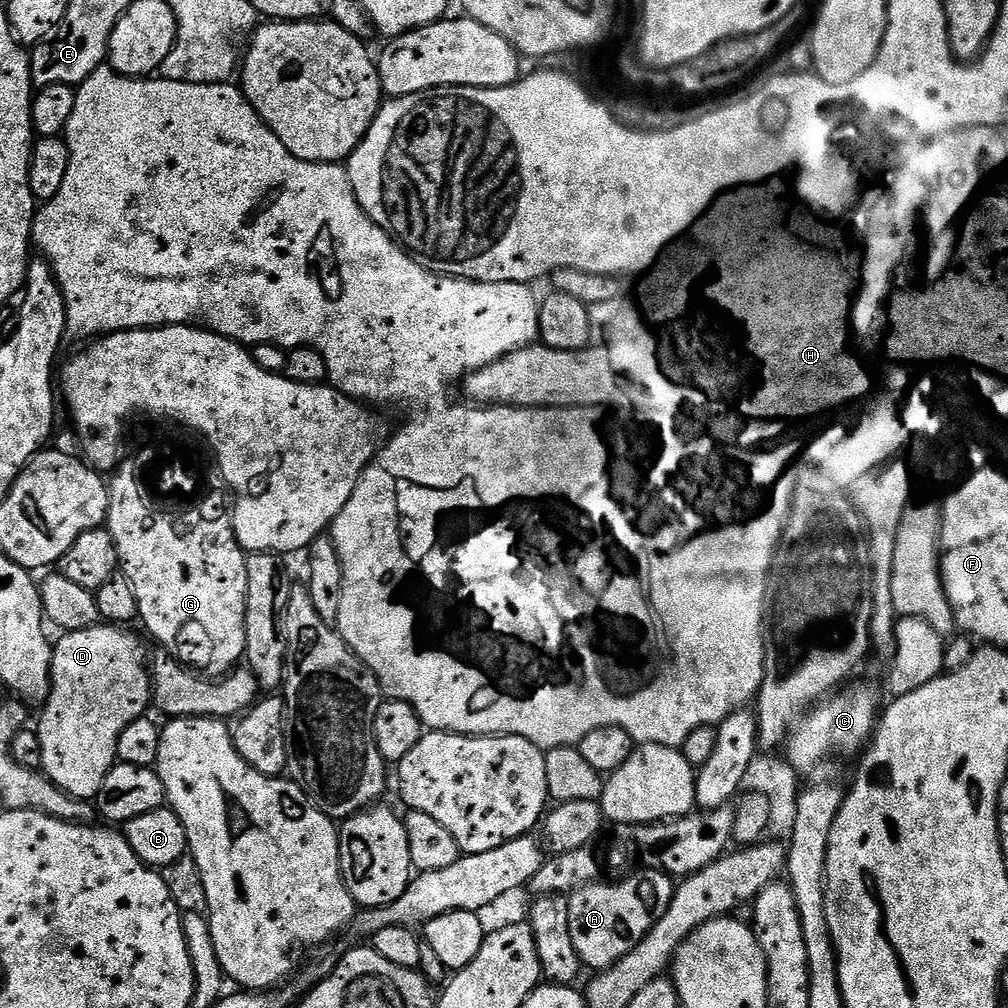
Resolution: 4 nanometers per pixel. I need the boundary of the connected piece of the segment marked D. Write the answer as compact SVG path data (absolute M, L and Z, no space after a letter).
M97 622L91 628L64 632L61 635L61 640L55 641L52 649L52 689L48 699L42 705L44 713L40 716L40 728L38 727L40 763L44 775L48 779L53 780L61 790L69 792L75 800L92 800L95 798L102 786L102 782L106 778L106 774L112 769L113 764L117 763L116 751L118 750L118 738L122 734L122 730L126 730L126 726L130 726L130 722L134 722L140 716L145 715L149 711L148 704L150 708L150 705L153 703L152 678L149 669L146 667L146 656L144 660L144 644L134 633L128 631L132 630L124 626L117 626L111 622Z

